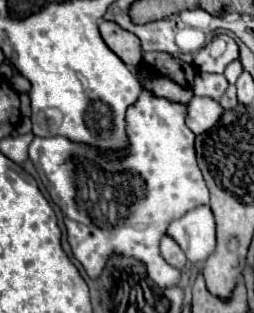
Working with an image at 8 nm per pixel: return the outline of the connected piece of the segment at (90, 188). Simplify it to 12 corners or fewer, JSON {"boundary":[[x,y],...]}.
{"boundary":[[149,91],[129,149],[35,137],[33,161],[97,279],[111,251],[159,287],[167,225],[209,191],[187,107]]}

